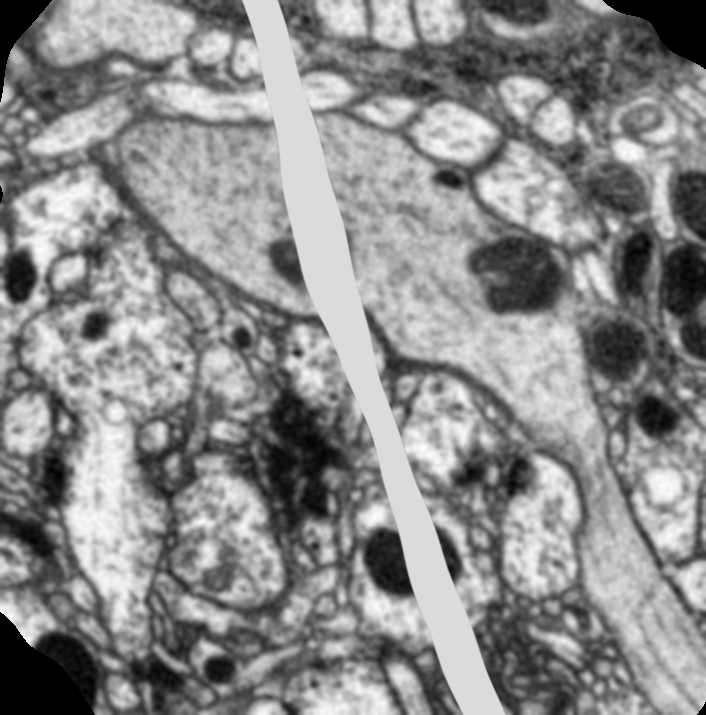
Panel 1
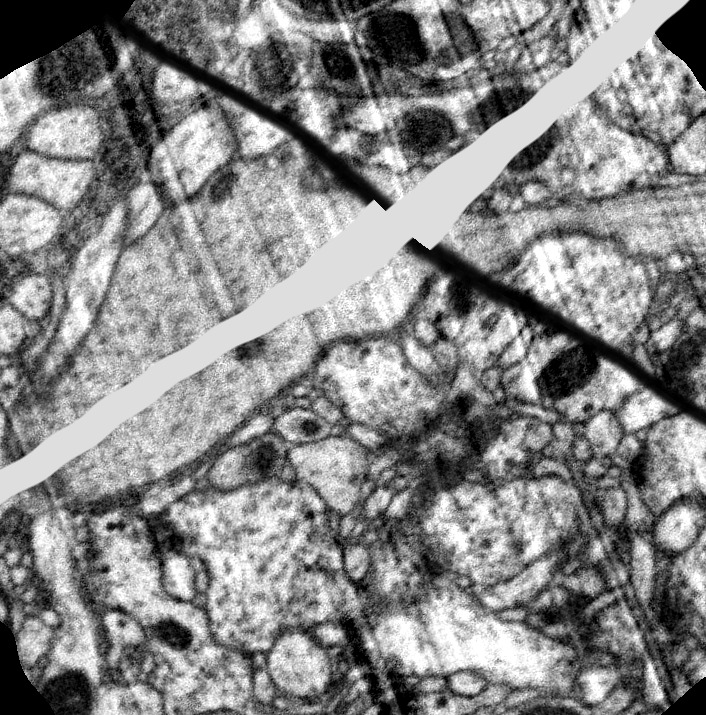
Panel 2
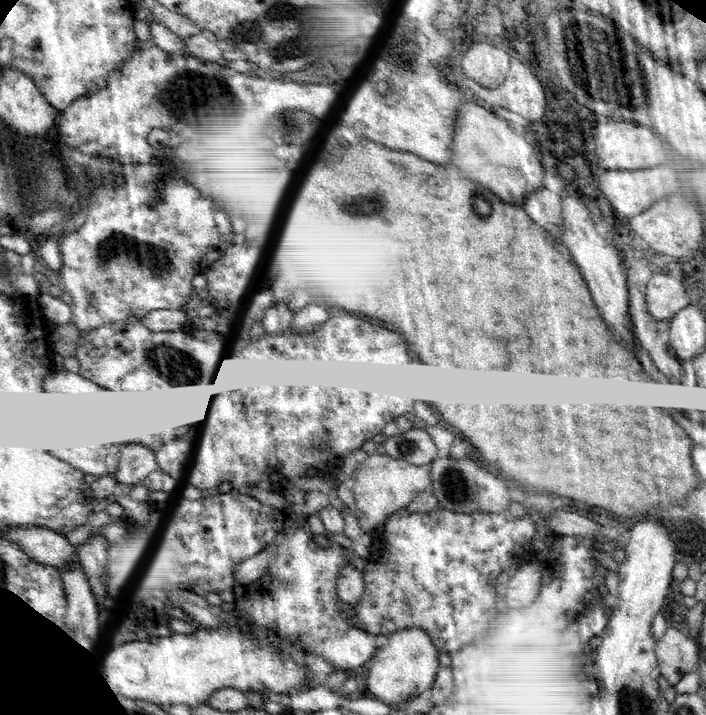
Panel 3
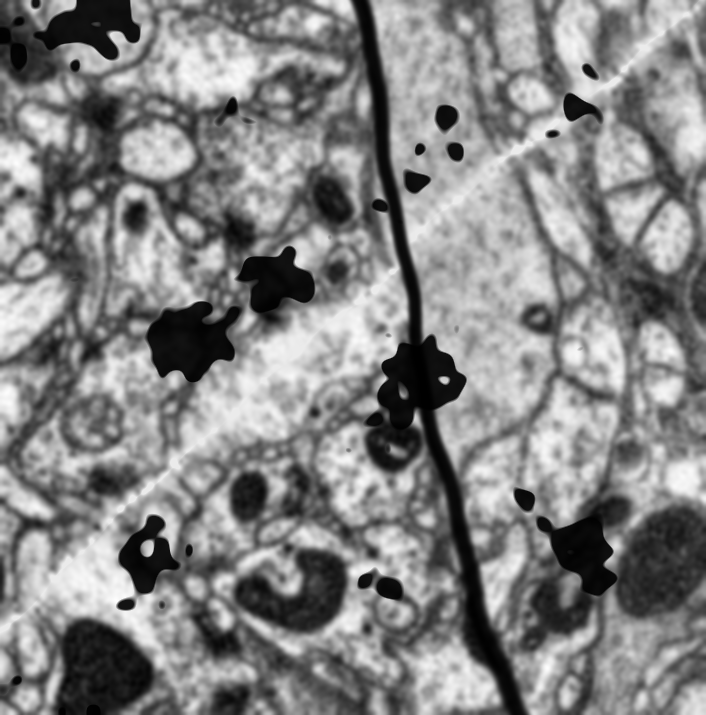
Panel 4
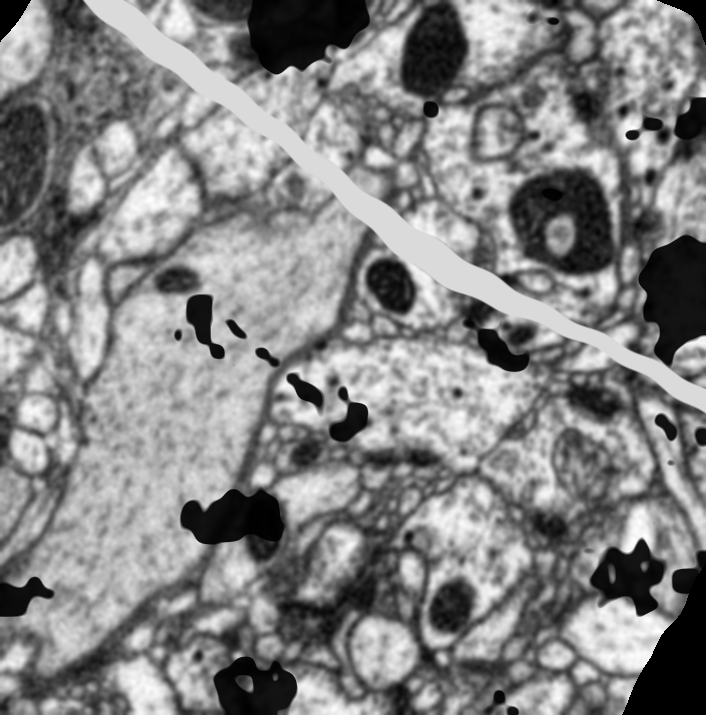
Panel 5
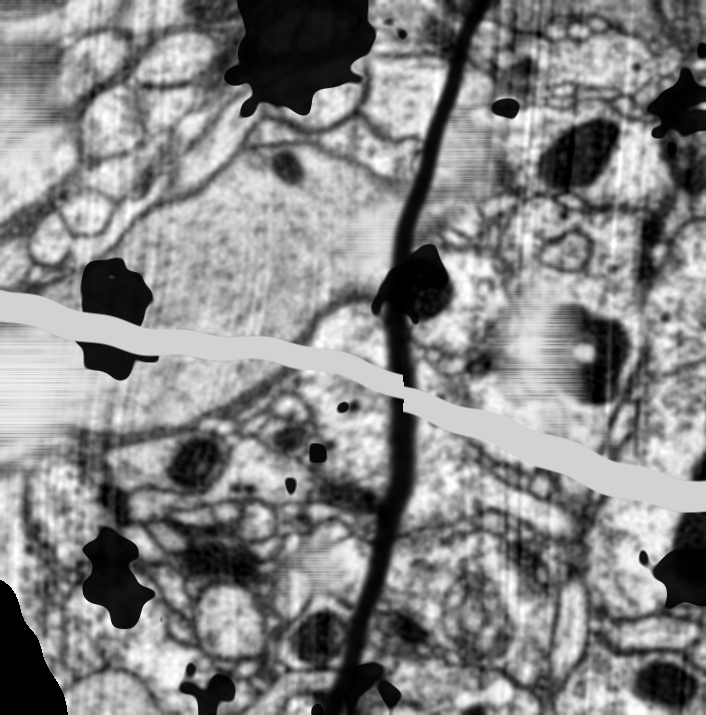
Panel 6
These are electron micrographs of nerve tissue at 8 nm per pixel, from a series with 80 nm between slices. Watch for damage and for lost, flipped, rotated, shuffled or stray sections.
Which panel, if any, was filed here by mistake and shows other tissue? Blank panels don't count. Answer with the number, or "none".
none

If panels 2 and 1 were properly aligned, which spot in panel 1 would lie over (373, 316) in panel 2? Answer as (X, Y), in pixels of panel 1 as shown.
(402, 329)

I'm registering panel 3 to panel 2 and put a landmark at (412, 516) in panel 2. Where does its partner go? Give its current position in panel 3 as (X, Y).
(289, 528)

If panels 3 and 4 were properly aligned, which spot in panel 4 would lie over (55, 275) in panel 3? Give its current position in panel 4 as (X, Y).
(258, 643)

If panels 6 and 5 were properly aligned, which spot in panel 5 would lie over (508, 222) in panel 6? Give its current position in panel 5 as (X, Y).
(423, 150)

